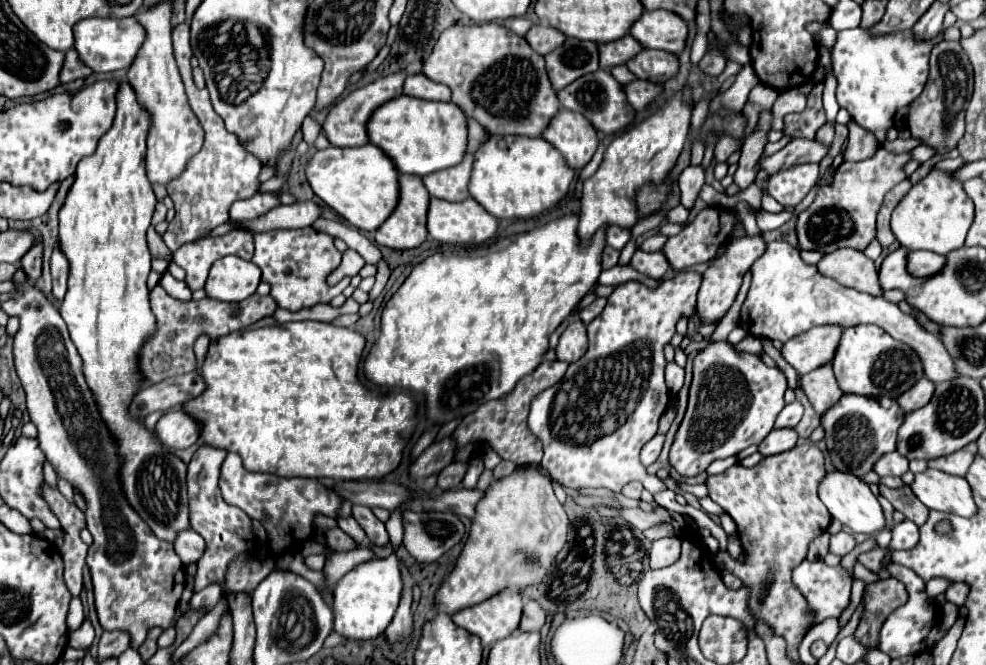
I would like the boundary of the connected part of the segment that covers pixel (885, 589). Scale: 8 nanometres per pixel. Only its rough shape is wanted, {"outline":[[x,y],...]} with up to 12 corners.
{"outline":[[883,579],[865,589],[855,639],[877,649],[891,611],[907,603],[905,585]]}

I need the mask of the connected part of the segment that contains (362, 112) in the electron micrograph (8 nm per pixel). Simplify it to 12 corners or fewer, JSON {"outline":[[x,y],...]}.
{"outline":[[405,71],[379,77],[333,105],[323,133],[359,147],[371,113],[403,93]]}

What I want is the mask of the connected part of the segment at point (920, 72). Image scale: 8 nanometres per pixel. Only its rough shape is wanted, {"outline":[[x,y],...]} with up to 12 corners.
{"outline":[[839,31],[837,103],[879,143],[929,77],[933,39]]}

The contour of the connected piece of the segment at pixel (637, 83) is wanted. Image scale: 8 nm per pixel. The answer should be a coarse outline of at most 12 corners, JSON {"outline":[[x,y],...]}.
{"outline":[[635,79],[623,85],[627,101],[641,111],[661,93],[661,87]]}

